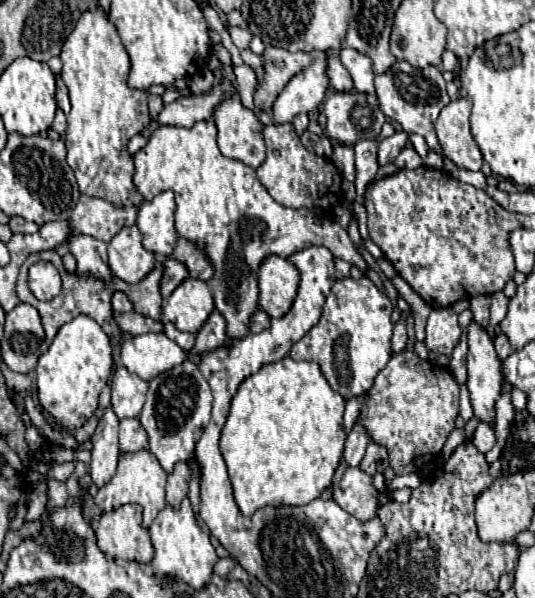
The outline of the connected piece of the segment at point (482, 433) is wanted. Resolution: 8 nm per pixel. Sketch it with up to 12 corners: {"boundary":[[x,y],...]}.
{"boundary":[[478,422],[472,442],[480,452],[488,452],[496,442],[494,430]]}

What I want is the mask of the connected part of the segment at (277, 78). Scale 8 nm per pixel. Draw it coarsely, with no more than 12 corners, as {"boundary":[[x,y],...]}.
{"boundary":[[266,48],[254,112],[270,112],[274,98],[312,60],[304,52]]}

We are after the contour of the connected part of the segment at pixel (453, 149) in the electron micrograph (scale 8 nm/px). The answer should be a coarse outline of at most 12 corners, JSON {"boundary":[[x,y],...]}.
{"boundary":[[468,98],[442,108],[436,134],[460,168],[480,170],[480,148],[470,132]]}

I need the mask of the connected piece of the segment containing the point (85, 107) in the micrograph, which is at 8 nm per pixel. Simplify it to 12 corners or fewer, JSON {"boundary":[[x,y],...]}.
{"boundary":[[82,12],[60,60],[80,192],[140,206],[126,152],[150,124],[108,12]]}

